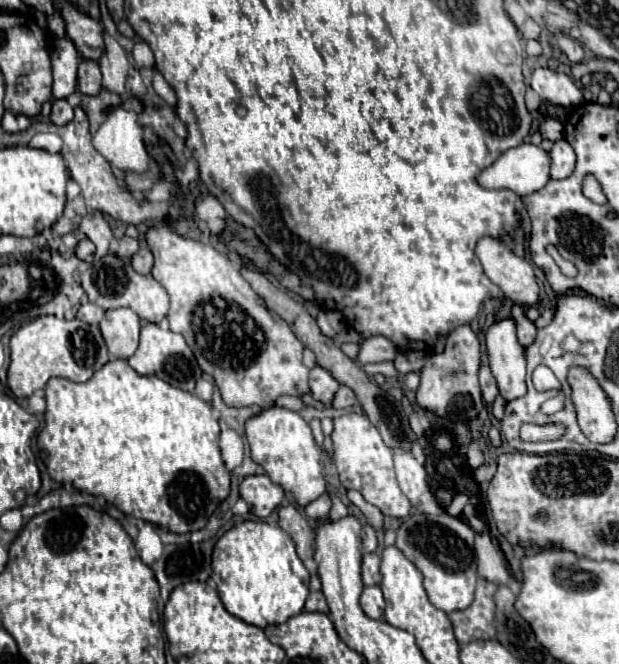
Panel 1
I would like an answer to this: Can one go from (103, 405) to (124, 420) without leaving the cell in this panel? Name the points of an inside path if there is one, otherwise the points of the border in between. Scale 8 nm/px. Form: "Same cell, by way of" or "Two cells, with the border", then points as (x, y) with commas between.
Same cell, by way of (110, 418)

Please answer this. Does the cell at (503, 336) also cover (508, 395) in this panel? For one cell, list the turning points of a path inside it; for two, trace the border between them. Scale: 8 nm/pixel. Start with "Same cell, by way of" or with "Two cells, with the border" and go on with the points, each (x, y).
Same cell, by way of (514, 385)

